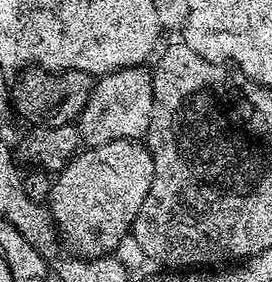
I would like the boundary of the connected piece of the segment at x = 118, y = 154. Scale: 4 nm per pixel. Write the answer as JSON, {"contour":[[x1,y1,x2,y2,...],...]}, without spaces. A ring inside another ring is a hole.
{"contour":[[135,139,107,141,86,146,84,149,78,150,60,168,62,171,55,175,49,191,47,206,49,212,53,214,58,236,68,250,69,247,73,250,70,252,81,257,105,257,116,252,119,241,123,241,123,237,132,232,135,217,139,213,139,209,143,209,143,201,151,189,154,161,148,146]]}

